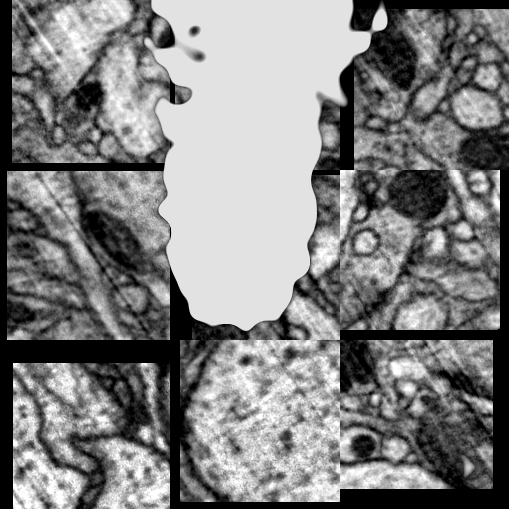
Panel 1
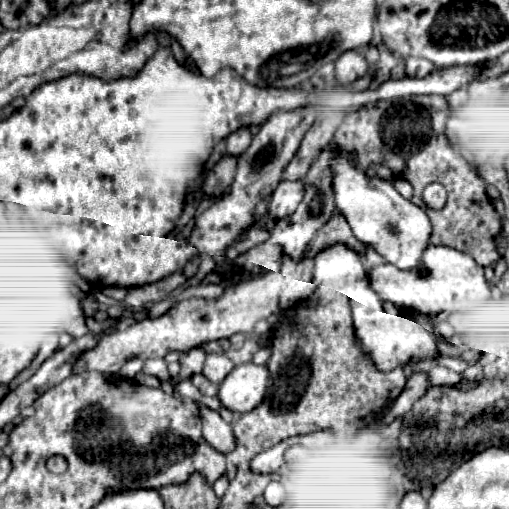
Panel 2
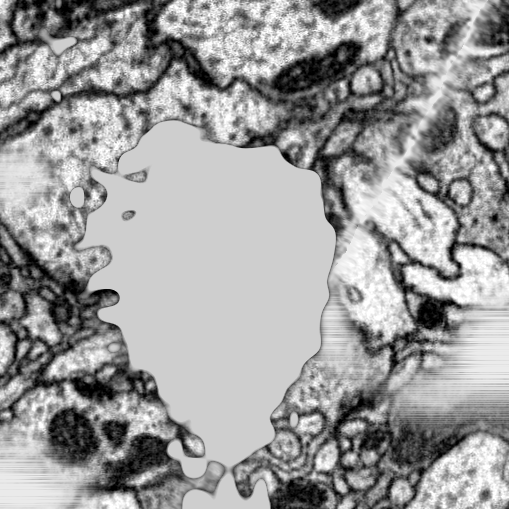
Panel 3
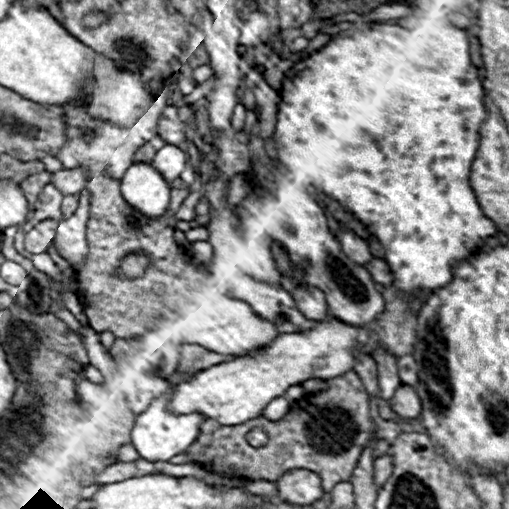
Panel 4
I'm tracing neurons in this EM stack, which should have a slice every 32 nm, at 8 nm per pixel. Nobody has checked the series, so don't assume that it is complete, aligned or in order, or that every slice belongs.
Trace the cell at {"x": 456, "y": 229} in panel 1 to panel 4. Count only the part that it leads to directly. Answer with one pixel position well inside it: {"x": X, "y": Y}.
{"x": 341, "y": 498}

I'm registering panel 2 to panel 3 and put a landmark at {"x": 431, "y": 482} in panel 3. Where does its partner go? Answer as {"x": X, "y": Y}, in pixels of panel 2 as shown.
{"x": 444, "y": 496}

